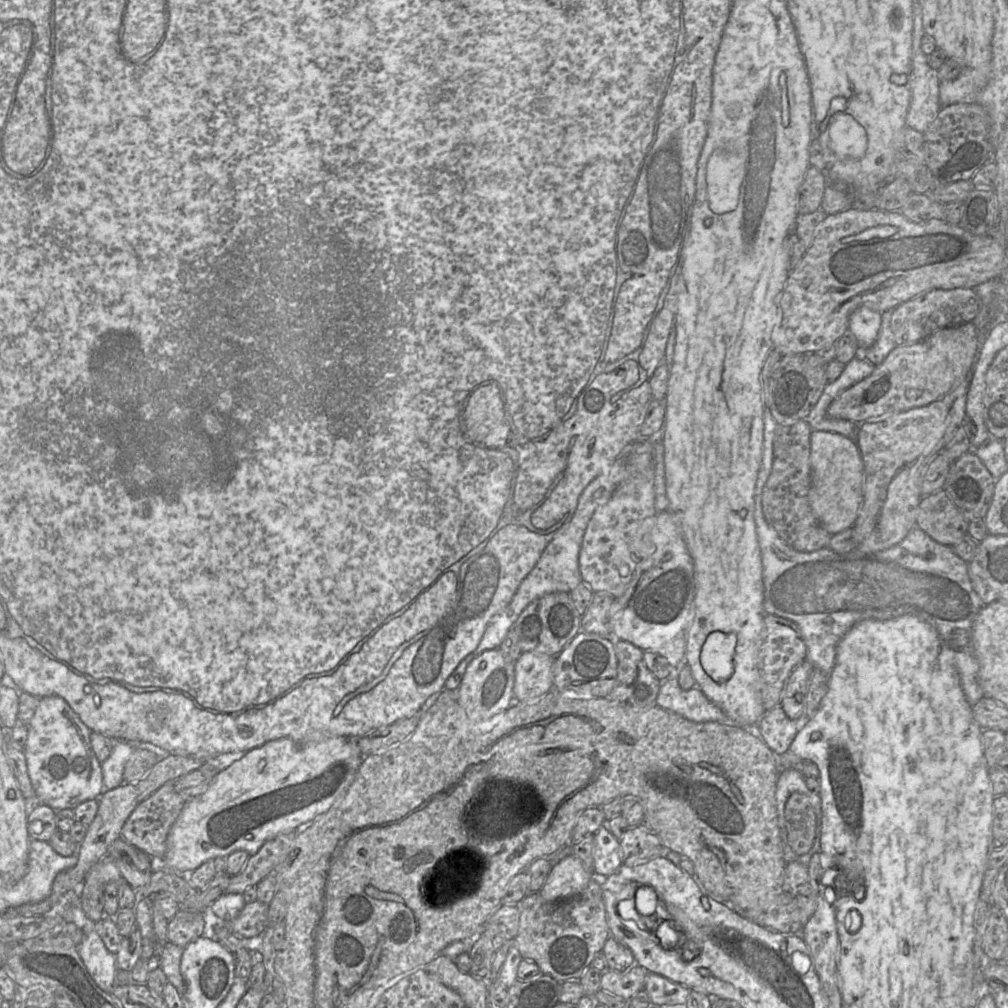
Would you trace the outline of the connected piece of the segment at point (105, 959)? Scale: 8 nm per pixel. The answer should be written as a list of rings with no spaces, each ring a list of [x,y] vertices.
[[[96,930],[84,935],[78,945],[78,953],[96,985],[106,993],[111,993],[118,970],[116,957],[105,947]]]

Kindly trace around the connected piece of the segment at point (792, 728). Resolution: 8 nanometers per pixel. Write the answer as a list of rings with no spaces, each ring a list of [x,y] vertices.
[[[779,704],[765,712],[756,725],[756,733],[772,752],[780,757],[790,748],[801,722],[791,720]]]

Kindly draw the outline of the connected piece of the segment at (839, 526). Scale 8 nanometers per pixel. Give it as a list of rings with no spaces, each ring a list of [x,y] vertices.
[[[812,430],[810,437],[811,487],[809,505],[823,528],[831,535],[853,527],[862,499],[864,465],[853,437]]]

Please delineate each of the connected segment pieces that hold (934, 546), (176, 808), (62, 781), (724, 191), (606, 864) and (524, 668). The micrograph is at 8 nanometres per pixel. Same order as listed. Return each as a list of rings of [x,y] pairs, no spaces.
[[[763,407],[763,423],[762,457],[754,491],[754,522],[762,561],[764,613],[796,623],[807,646],[806,660],[828,677],[835,666],[837,646],[854,625],[868,619],[890,620],[903,615],[916,616],[932,625],[942,642],[952,650],[961,689],[969,705],[975,705],[984,697],[984,692],[979,683],[979,663],[972,649],[972,628],[983,603],[972,587],[968,563],[958,557],[951,547],[934,541],[917,526],[898,544],[870,554],[854,549],[840,555],[828,546],[814,552],[799,552],[790,547],[766,521],[762,511],[762,492],[772,469],[773,440],[777,428],[777,422],[768,407]]]
[[[174,782],[165,783],[136,806],[122,827],[121,838],[155,861],[161,862],[166,853],[166,840],[169,831],[186,801],[175,791]]]
[[[47,696],[39,699],[28,725],[24,747],[27,772],[38,803],[58,811],[74,810],[84,801],[98,800],[104,791],[102,763],[92,749],[91,732],[63,698]]]
[[[715,150],[707,163],[706,197],[714,215],[723,215],[735,208],[744,174],[745,159],[725,150]]]
[[[605,823],[594,833],[594,838],[594,877],[607,877],[616,872],[622,865],[620,842]]]
[[[523,652],[515,662],[514,702],[540,699],[553,688],[555,657],[541,653]]]

